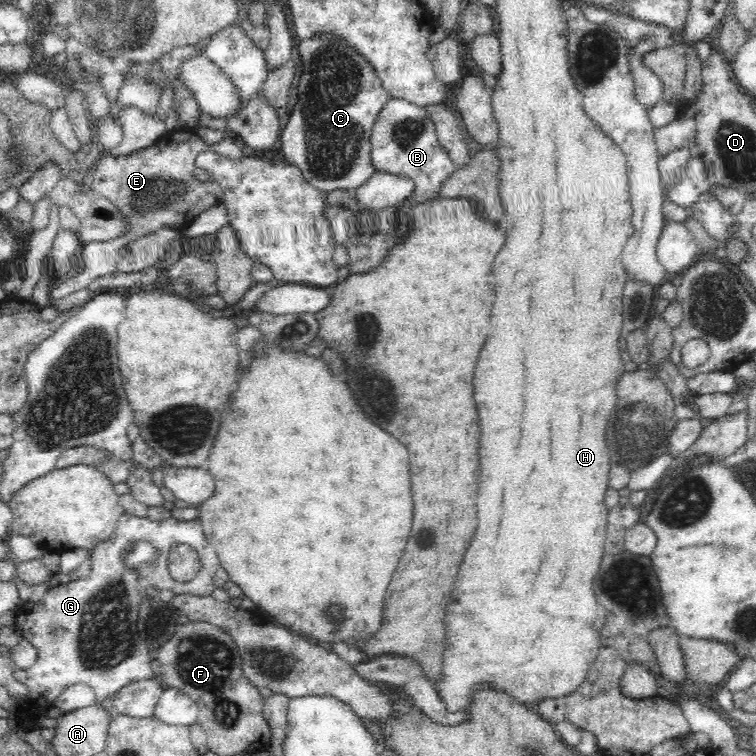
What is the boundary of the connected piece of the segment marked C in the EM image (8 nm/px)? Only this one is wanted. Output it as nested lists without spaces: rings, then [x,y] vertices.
[[[316,35],[312,39],[300,41],[298,54],[302,65],[297,87],[298,101],[280,134],[280,154],[292,165],[302,169],[302,177],[322,192],[358,188],[377,172],[371,158],[371,132],[390,96],[374,67],[354,51],[354,47],[346,46],[338,39],[330,39],[330,35]]]

